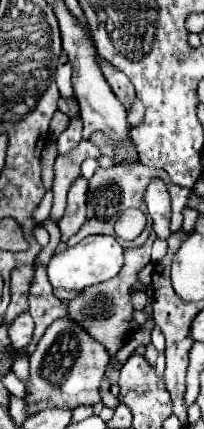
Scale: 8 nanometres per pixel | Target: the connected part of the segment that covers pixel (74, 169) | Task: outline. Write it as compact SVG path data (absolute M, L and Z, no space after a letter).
M81 141L75 151L69 151L67 155L59 155L55 161L55 181L53 181L53 211L49 215L51 221L59 223L59 219L65 213L67 205L67 191L71 183L79 177L79 167L87 157L97 159L101 151L91 141Z

